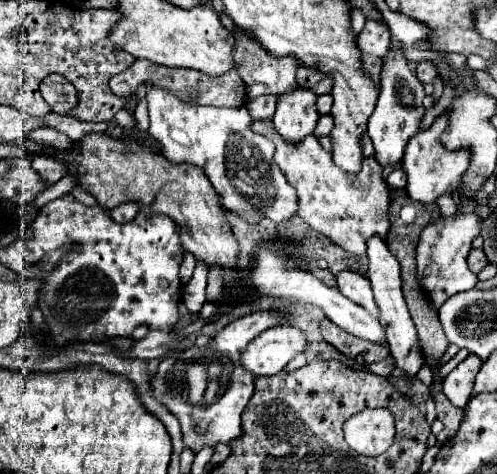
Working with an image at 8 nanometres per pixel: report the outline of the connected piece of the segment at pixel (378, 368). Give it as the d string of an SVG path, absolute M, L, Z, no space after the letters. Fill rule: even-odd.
M387 357L387 359L379 361L379 363L373 363L373 365L369 365L369 371L377 373L377 375L381 375L381 377L389 377L393 369L395 369L395 361L393 361L391 357Z

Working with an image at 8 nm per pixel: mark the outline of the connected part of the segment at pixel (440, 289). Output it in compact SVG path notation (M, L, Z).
M461 203L457 211L459 215L455 219L441 217L439 221L427 225L417 245L417 275L435 307L441 307L445 299L477 285L477 275L467 267L467 253L471 249L471 241L479 235L479 217L473 213L473 207L465 203Z

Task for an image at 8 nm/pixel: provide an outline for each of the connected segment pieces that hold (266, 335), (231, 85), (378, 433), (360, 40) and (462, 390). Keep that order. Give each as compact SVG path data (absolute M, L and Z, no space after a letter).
M279 325L257 335L247 351L241 355L241 363L253 375L277 375L287 363L307 349L305 333L291 325Z
M135 59L135 63L131 67L127 67L125 71L117 73L115 77L111 77L109 87L115 95L121 97L129 97L133 93L137 93L139 83L149 83L155 87L165 87L171 89L175 95L179 95L179 99L187 99L191 103L201 103L201 105L213 105L213 107L243 107L247 93L243 87L243 81L239 79L237 71L227 71L223 75L211 77L211 75L203 75L201 71L195 69L171 69L171 67L163 67L157 63L151 63L147 59Z
M367 409L353 415L343 425L347 445L361 455L381 455L393 443L393 413L387 409Z
M367 21L363 31L357 37L357 45L365 55L375 55L375 57L385 57L387 51L391 49L391 37L387 25Z
M467 355L467 359L463 359L443 381L443 393L447 395L447 399L457 405L457 407L465 407L473 389L473 381L475 375L479 371L481 359L477 355Z

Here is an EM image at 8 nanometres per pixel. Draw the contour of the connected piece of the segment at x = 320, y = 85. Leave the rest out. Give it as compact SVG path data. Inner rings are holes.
M301 65L297 71L297 83L303 87L311 87L317 95L323 95L323 93L331 93L333 77L323 73L319 67Z

